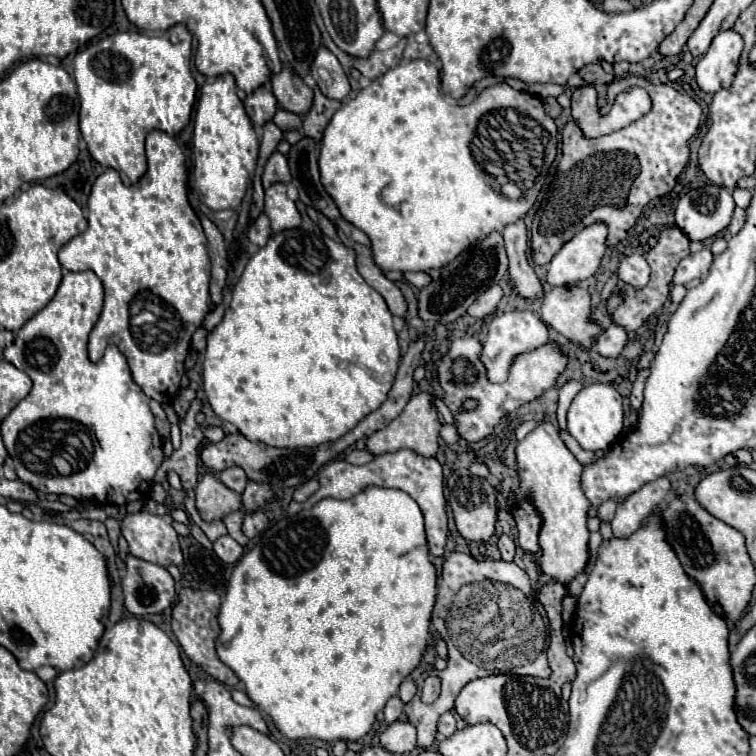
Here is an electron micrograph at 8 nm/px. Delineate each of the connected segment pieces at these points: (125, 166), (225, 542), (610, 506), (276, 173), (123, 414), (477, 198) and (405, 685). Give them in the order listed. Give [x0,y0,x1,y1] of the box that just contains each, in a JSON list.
[[74,23,196,185],[214,535,244,563],[598,501,616,523],[262,151,290,189],[2,271,164,505],[320,59,556,271],[400,677,416,703]]

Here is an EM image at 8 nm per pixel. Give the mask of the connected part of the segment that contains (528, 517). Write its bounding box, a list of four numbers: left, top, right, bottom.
[512,501,540,553]

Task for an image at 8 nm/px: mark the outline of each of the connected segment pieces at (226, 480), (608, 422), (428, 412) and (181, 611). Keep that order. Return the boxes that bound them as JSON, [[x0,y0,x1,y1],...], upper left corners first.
[[220,467,248,493],[566,383,624,451],[366,391,440,457],[172,587,238,687]]

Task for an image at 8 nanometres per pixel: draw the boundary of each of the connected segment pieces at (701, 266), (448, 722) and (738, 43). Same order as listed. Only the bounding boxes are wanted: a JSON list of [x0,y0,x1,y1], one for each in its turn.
[[672,249,712,283],[438,713,456,737],[696,29,742,93]]

